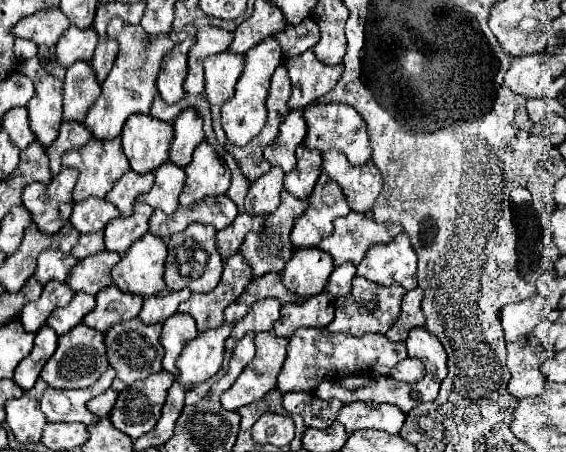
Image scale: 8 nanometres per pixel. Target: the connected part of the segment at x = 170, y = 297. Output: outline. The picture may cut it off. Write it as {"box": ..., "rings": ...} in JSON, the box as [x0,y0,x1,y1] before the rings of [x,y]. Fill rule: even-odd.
{"box":[138,288,190,324],"rings":[[[184,288],[180,292],[162,292],[158,296],[148,296],[148,298],[144,298],[144,306],[142,306],[142,312],[140,312],[138,318],[144,324],[164,322],[166,318],[176,314],[178,304],[186,302],[188,296],[190,296],[188,288]]]}

